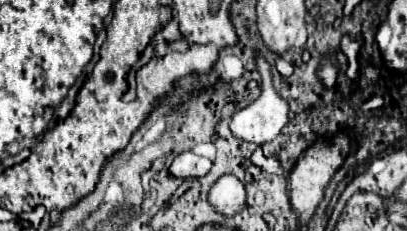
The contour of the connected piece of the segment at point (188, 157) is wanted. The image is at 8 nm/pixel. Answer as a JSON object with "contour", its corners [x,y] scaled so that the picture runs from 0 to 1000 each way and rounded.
{"contour":[[[450,658],[430,701],[420,710],[420,753],[435,771],[459,771],[459,762],[504,762],[518,727],[518,701],[509,684],[494,684],[474,658]]]}

